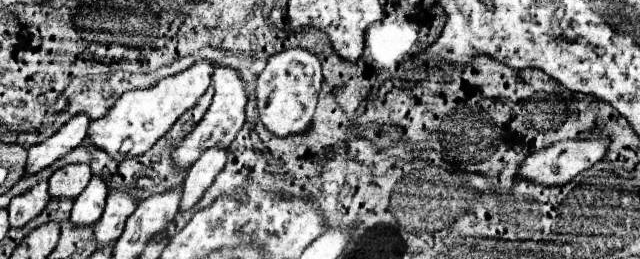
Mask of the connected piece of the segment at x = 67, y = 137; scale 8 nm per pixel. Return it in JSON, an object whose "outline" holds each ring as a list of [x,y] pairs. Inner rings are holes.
{"outline":[[[76,115],[64,127],[60,127],[60,131],[54,133],[50,139],[30,147],[24,175],[36,175],[38,171],[50,167],[56,159],[66,157],[74,147],[78,147],[84,141],[88,123],[90,119],[86,115]]]}

